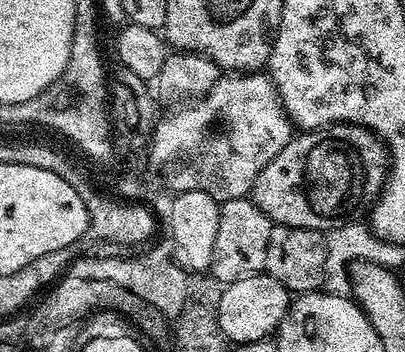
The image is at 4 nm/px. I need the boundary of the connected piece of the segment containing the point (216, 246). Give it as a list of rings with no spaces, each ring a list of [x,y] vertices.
[[[225,200],[219,206],[217,238],[213,241],[213,262],[209,274],[226,286],[246,276],[254,276],[265,269],[269,250],[269,234],[273,225],[269,217],[255,205],[254,200]]]

